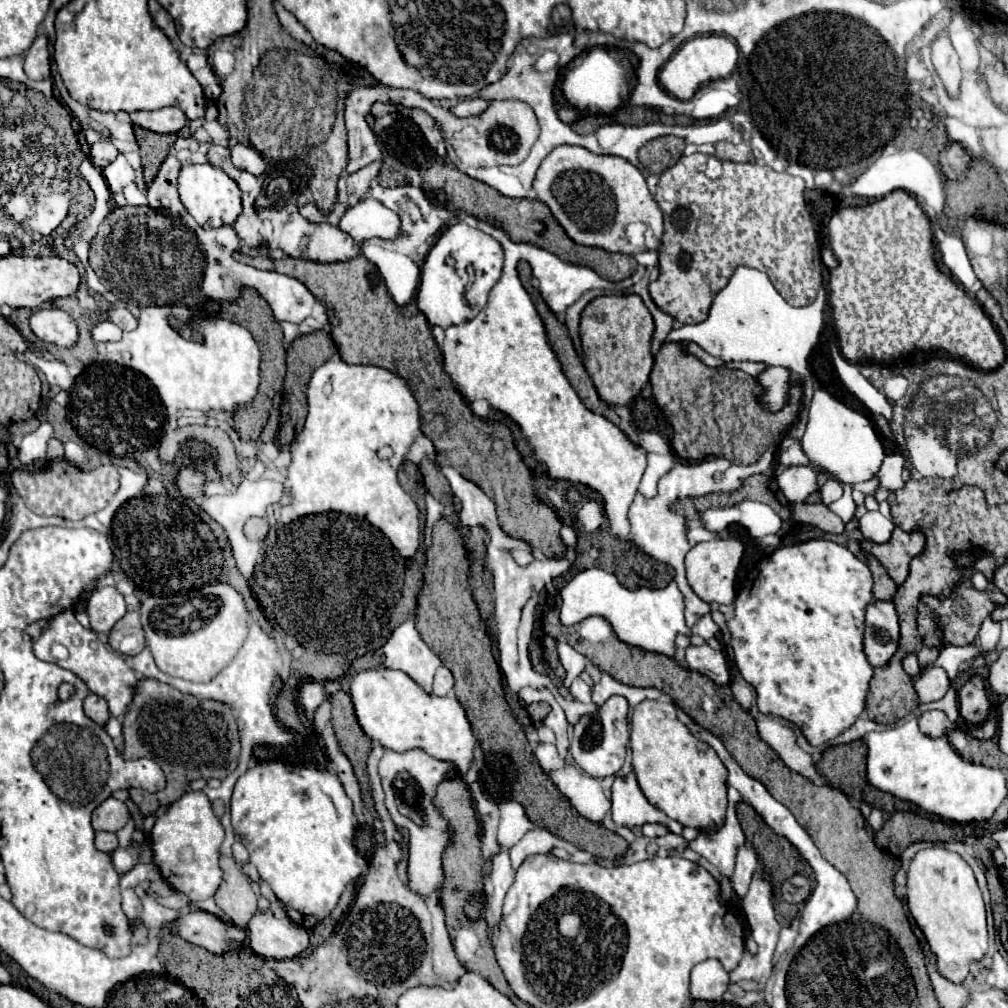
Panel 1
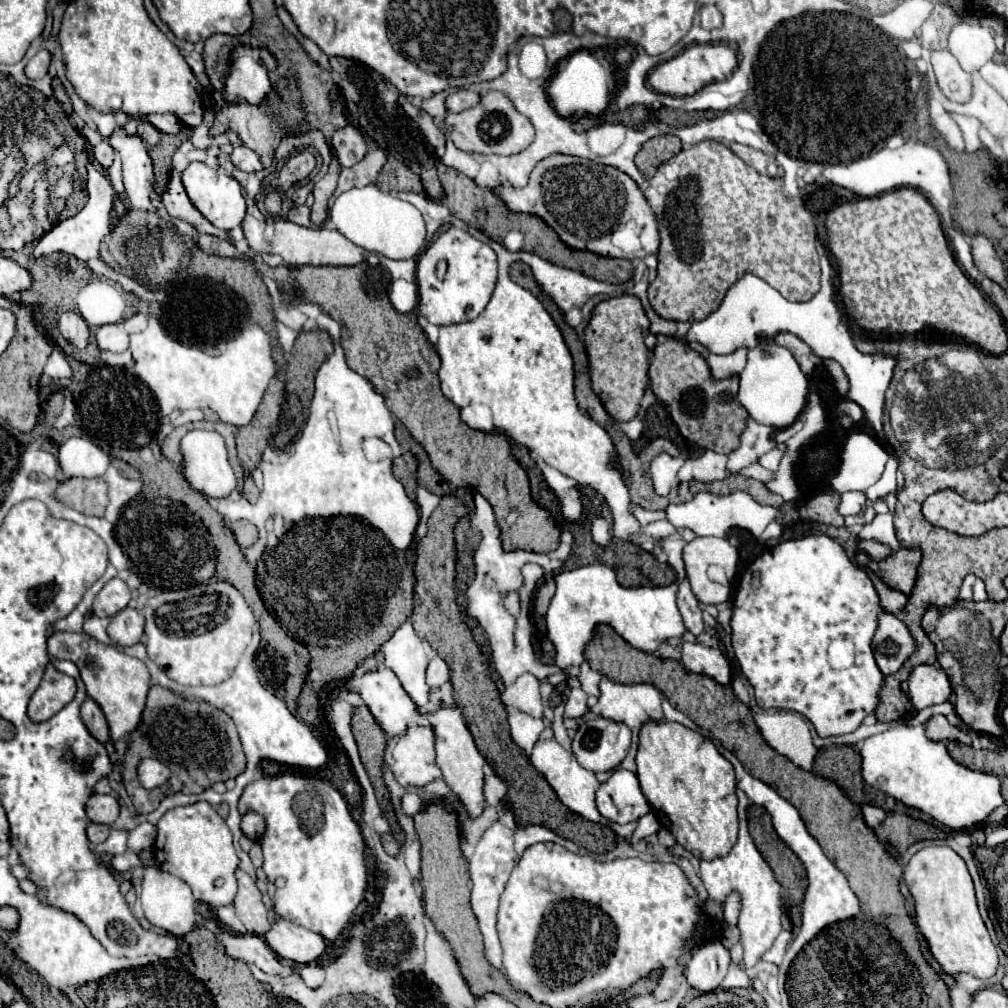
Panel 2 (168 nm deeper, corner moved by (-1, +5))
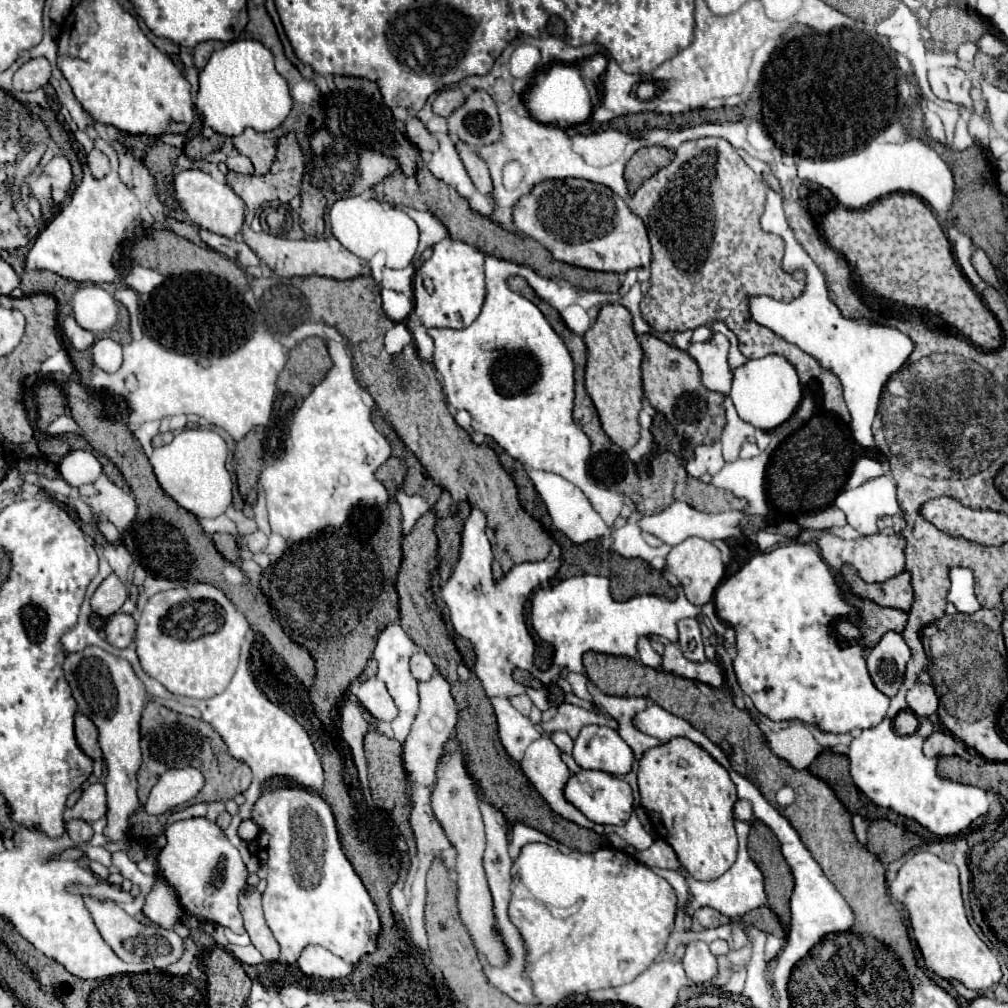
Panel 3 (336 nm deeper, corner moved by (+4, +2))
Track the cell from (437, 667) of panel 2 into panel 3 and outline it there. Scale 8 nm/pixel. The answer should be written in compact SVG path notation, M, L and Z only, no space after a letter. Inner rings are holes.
M419 650L419 652L415 652L413 656L411 656L411 674L417 678L417 680L429 680L431 676L433 676L433 672L435 672L435 664L433 664L433 660L423 652L423 650Z

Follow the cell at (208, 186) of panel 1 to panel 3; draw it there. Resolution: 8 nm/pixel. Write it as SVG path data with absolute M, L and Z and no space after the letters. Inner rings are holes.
M185 170L175 176L175 194L179 206L187 212L189 220L197 224L203 230L209 230L213 234L225 236L225 238L235 238L237 232L243 226L243 210L245 204L243 200L223 182L215 180L213 176L201 172L201 170Z

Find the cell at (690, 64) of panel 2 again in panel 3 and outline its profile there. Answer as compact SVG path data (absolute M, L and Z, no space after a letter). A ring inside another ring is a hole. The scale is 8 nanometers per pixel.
M641 82L637 86L637 90L635 90L637 98L641 98L641 100L651 100L655 96L655 92L657 92L657 84L655 82Z

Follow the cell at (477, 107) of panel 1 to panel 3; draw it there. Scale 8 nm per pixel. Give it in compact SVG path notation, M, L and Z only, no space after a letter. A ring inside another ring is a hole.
M445 88L445 90L441 90L439 96L435 98L435 102L433 102L433 112L447 118L459 104L463 104L463 100L465 100L463 92L459 92L457 88Z

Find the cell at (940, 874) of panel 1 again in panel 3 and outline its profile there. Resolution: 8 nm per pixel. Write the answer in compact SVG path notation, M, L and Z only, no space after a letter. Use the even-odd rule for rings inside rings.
M921 848L901 866L897 878L889 886L889 892L893 900L907 908L913 938L929 970L945 980L959 980L969 990L977 992L985 992L1001 980L1003 974L997 958L967 922L959 888L959 870L955 864Z

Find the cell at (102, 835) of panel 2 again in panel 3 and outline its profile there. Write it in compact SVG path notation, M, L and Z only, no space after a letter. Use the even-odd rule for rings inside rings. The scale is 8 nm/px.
M67 818L65 822L65 830L69 834L69 838L77 844L83 844L83 842L89 842L91 836L93 836L93 830L87 822L83 820L75 820L75 818Z

